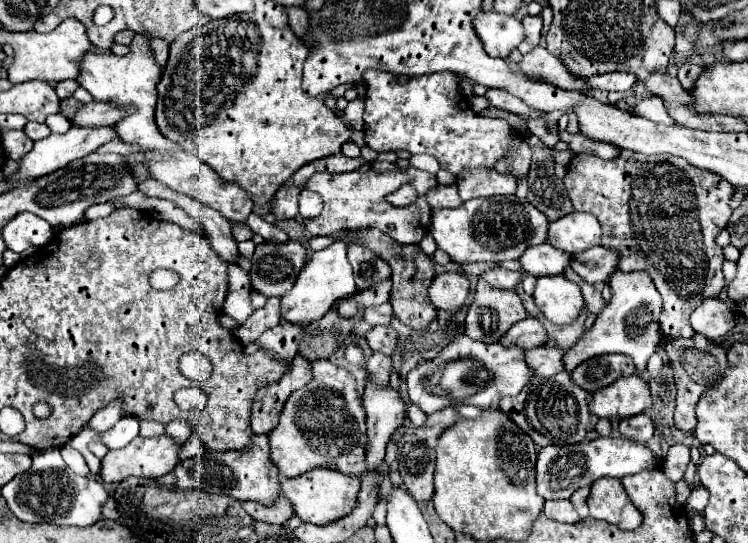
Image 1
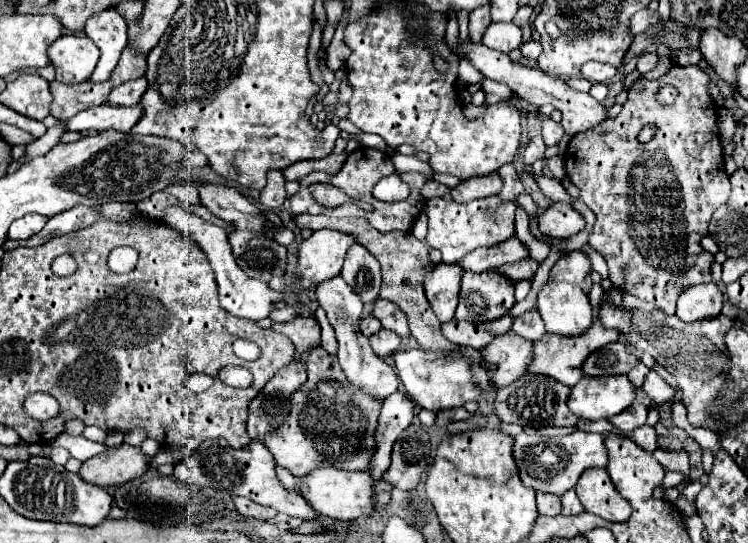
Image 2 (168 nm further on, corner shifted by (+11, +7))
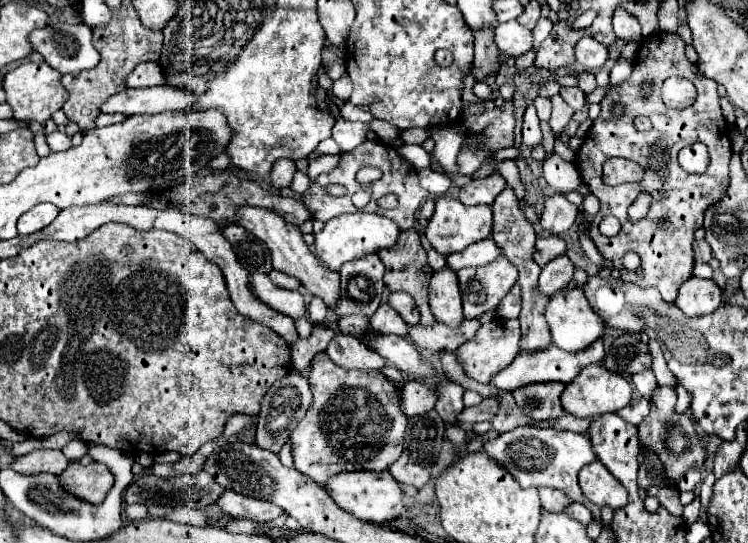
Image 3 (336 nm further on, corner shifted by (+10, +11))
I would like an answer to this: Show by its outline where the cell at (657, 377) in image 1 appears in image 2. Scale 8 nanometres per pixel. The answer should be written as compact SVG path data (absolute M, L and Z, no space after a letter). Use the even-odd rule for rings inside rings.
M651 371L647 375L643 391L651 397L651 401L655 405L661 405L661 407L669 407L671 401L673 401L673 397L675 397L675 389L671 385L667 385L655 371Z

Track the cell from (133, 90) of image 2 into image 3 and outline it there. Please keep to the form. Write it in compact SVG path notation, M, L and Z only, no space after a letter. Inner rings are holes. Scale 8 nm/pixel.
M140 63L128 77L126 77L126 87L128 89L146 89L162 85L162 69L158 69L158 63Z

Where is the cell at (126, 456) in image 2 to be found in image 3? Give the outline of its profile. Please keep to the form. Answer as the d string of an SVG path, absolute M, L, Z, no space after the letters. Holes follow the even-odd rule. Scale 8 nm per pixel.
M74 461L66 467L66 471L60 477L62 477L62 485L66 485L70 493L90 503L102 503L108 489L114 485L114 477L110 469L98 461L90 465L82 465Z

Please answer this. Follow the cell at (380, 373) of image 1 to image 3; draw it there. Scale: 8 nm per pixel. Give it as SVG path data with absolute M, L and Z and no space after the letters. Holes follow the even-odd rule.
M382 303L378 311L370 317L370 327L378 335L398 335L398 337L408 335L408 327L404 325L402 317L394 313L394 309L390 309L386 303Z

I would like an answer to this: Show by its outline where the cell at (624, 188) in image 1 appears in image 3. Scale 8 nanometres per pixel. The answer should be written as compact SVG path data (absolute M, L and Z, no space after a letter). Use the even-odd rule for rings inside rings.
M656 31L658 35L650 35L642 41L638 57L634 61L634 71L628 81L618 87L612 87L610 93L602 99L602 111L596 117L594 125L590 127L588 135L584 137L582 147L576 151L576 167L580 179L588 185L588 189L600 199L600 211L592 221L590 237L604 259L610 259L614 267L622 273L624 281L642 285L642 287L656 287L666 303L674 303L678 295L678 287L692 277L694 271L694 233L702 227L704 213L710 205L714 205L728 189L728 161L732 157L732 141L728 133L728 125L722 117L720 99L716 93L716 83L702 77L696 65L692 65L686 55L686 43L674 35ZM670 75L678 75L690 79L698 91L696 101L686 109L670 109L660 103L660 87L664 79ZM650 77L654 79L654 93L648 99L640 99L640 83ZM622 103L624 113L618 117L612 113L612 107ZM644 115L652 121L650 133L638 133L632 125L632 119ZM692 143L704 143L710 153L710 163L704 173L690 175L678 163L678 151ZM610 157L624 157L630 159L644 169L642 181L622 183L622 185L606 185L602 181L602 165ZM640 193L652 195L650 211L644 219L632 221L628 217L628 207L636 201ZM614 215L620 219L622 229L616 237L604 237L598 231L598 223L602 217ZM626 251L636 251L642 259L642 265L636 273L628 273L622 269L622 255Z

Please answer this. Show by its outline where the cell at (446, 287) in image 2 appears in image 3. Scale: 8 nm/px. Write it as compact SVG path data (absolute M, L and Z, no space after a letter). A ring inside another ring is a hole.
M450 267L436 271L430 279L428 289L430 289L430 309L436 321L446 323L450 327L458 327L464 317L456 271L452 271Z

